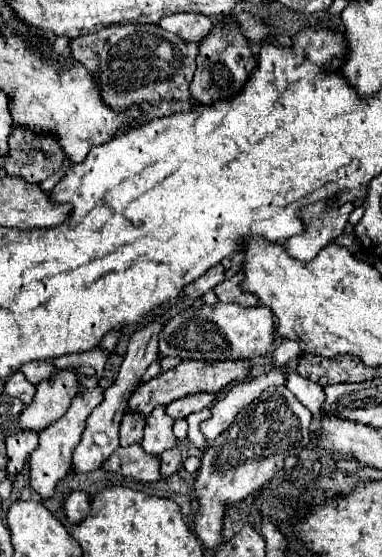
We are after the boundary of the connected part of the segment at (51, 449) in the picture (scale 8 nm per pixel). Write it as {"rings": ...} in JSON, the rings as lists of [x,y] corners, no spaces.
{"rings":[[[96,386],[94,390],[86,390],[84,394],[76,394],[70,408],[66,410],[66,414],[40,432],[40,442],[38,442],[36,450],[30,454],[28,464],[30,464],[30,488],[42,500],[54,498],[58,482],[64,480],[72,472],[72,452],[80,442],[80,436],[86,428],[86,420],[88,420],[90,412],[102,402],[102,392],[104,390],[100,386]]]}

